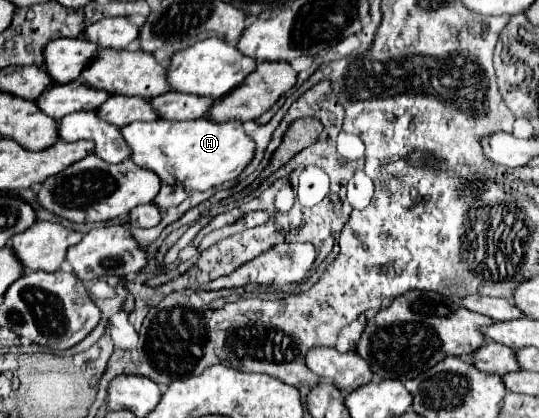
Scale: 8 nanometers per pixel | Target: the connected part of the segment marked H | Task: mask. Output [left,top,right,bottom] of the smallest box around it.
[122,118,256,190]

